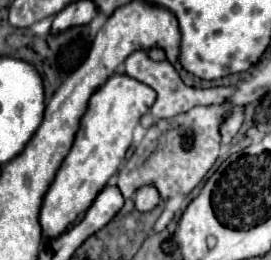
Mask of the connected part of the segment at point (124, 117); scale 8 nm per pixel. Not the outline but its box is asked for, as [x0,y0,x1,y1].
[39,76,155,240]

